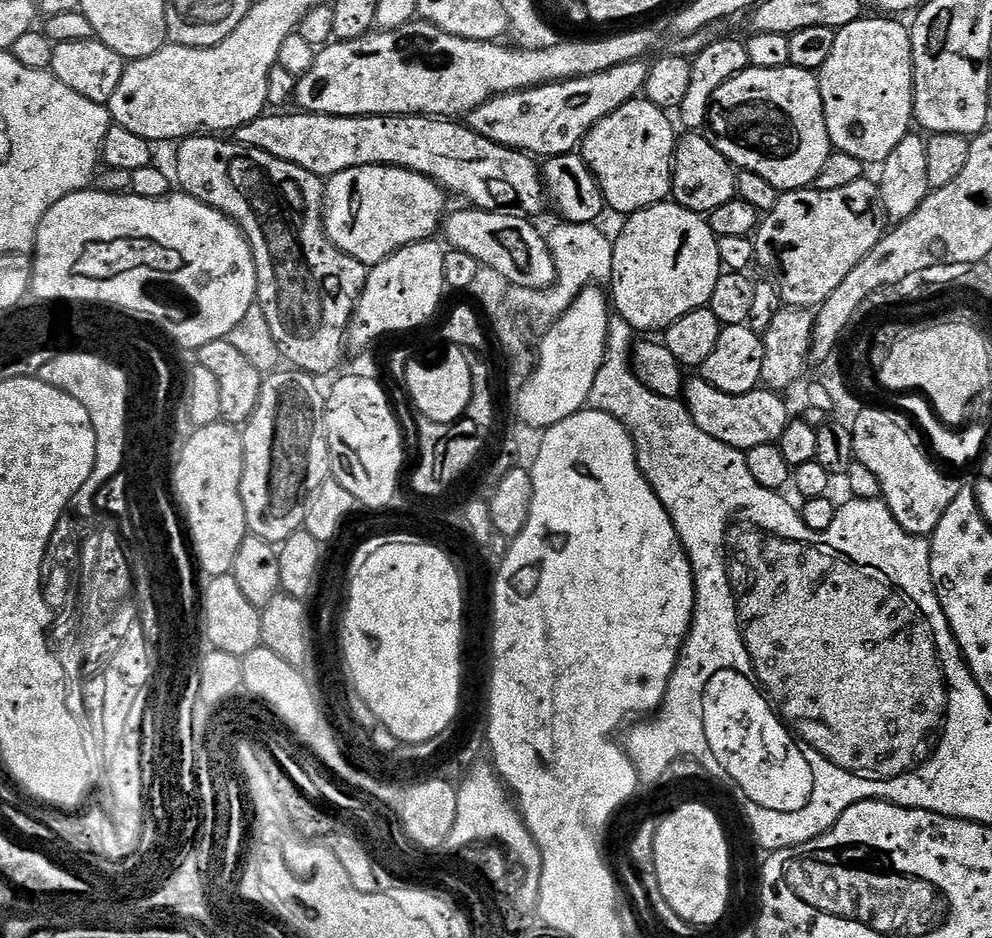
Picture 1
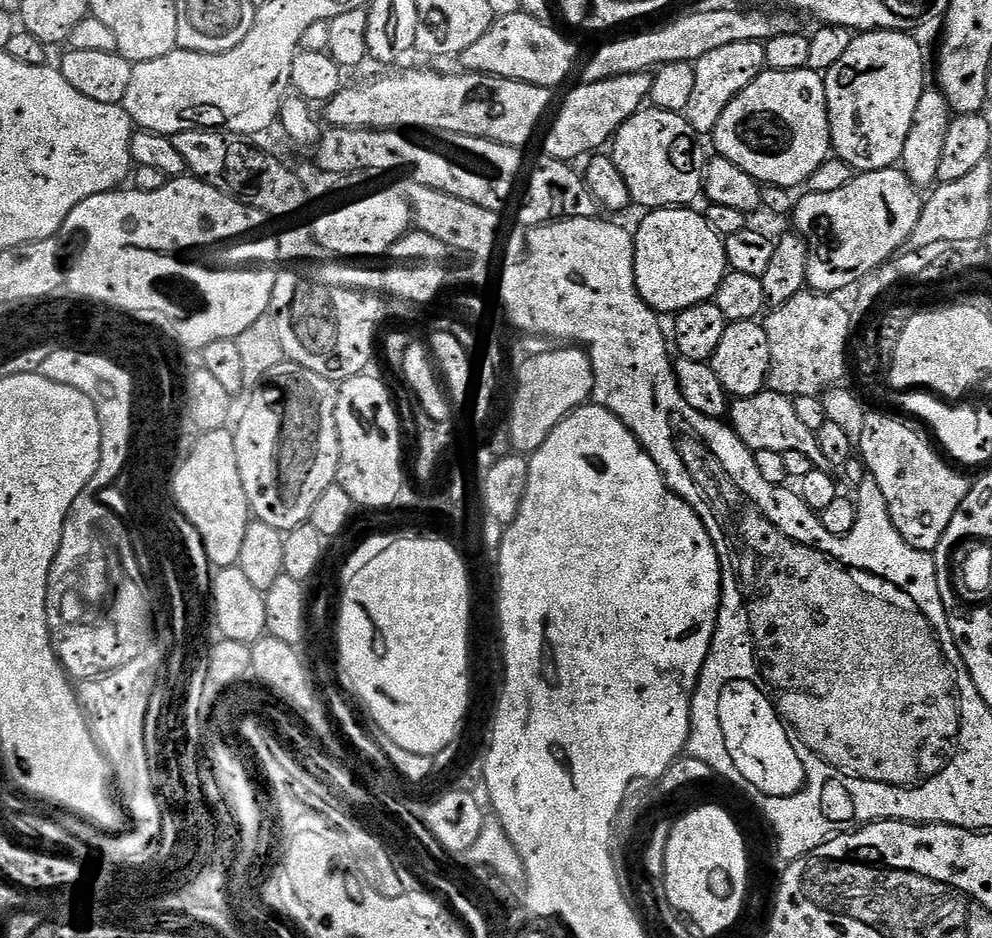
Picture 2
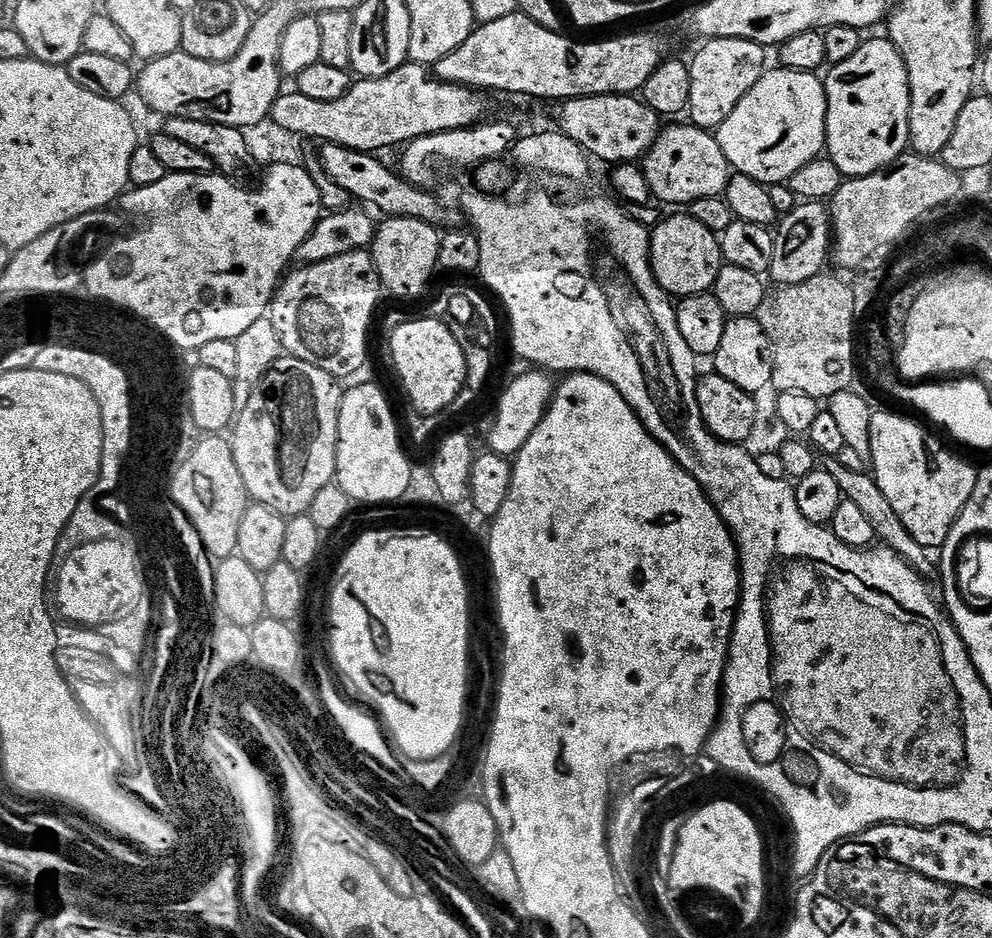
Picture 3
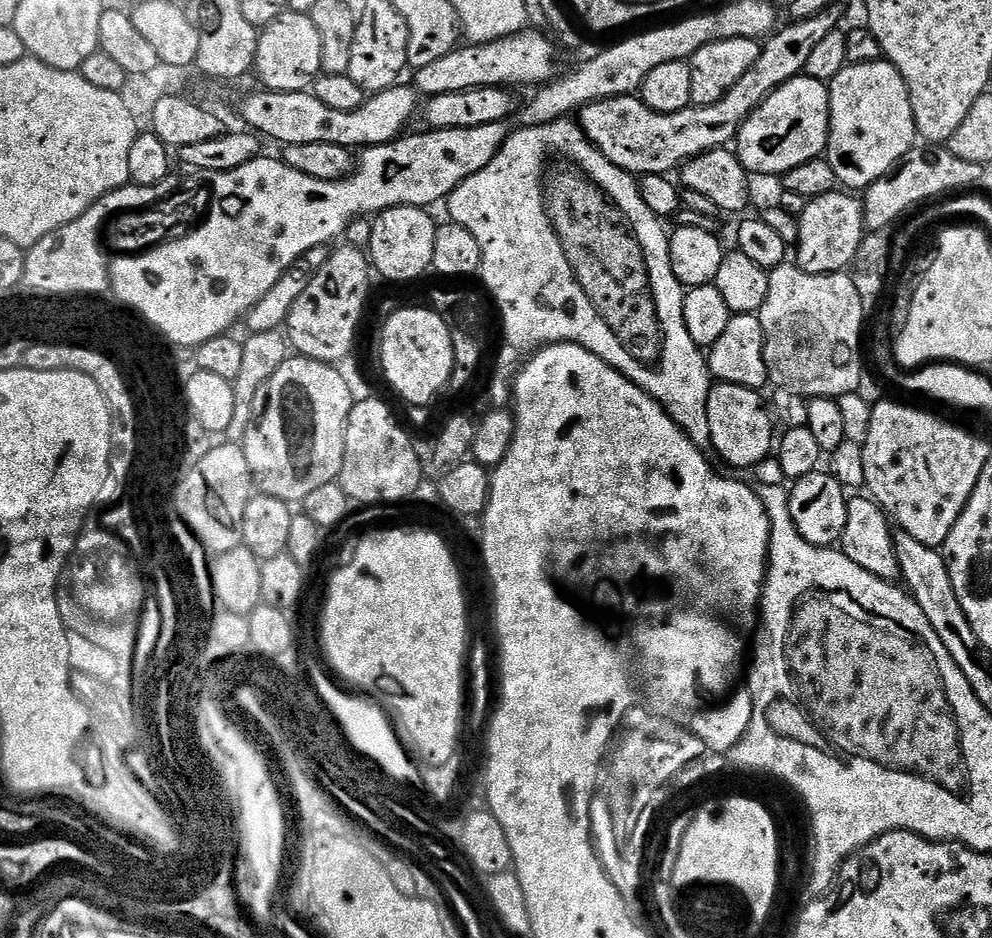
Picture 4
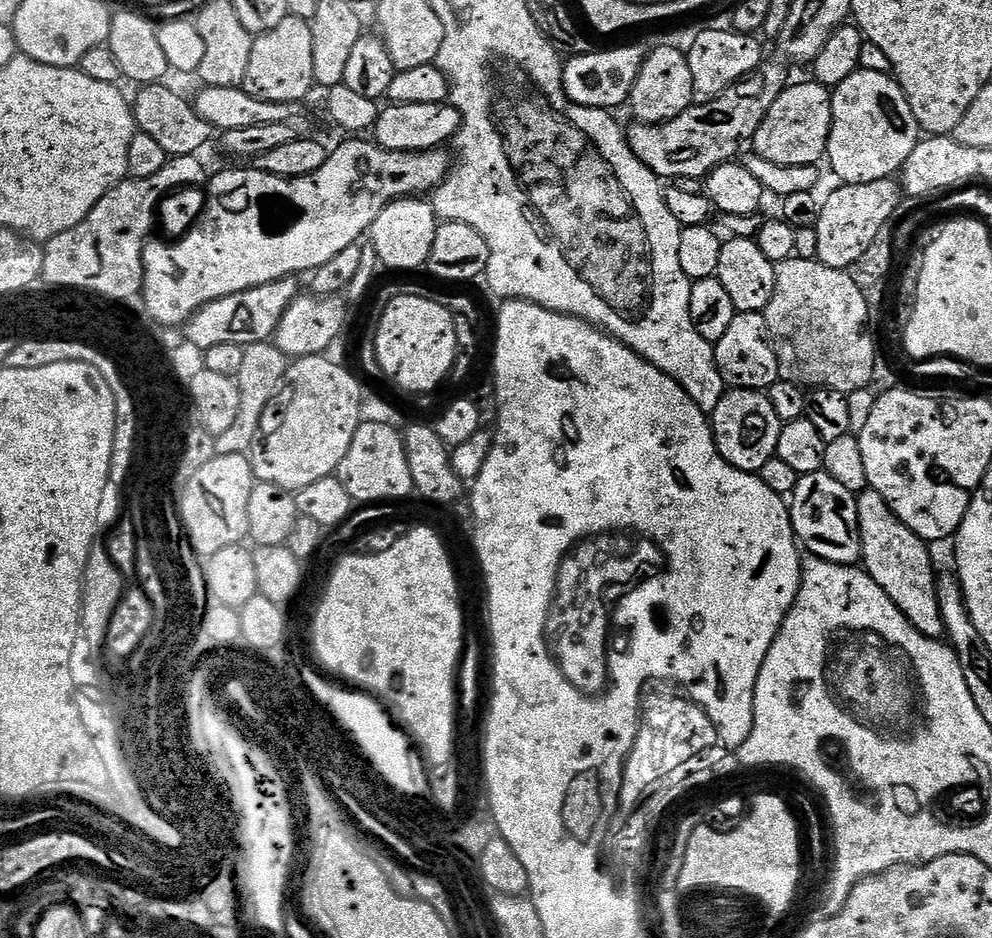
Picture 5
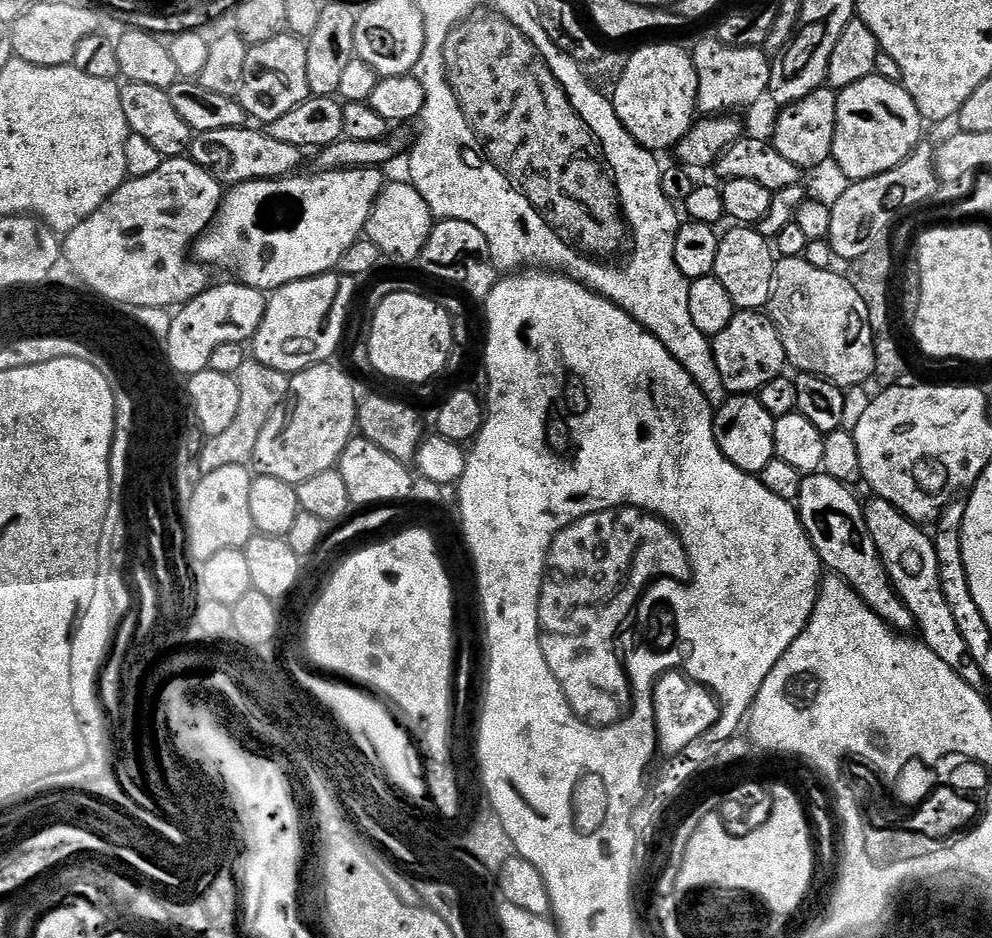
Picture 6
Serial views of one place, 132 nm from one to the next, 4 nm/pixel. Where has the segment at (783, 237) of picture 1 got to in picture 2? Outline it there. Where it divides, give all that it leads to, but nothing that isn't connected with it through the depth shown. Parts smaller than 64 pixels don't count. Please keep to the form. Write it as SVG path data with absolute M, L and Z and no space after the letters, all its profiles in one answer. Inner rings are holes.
M893 166L861 172L853 175L852 181L831 194L814 194L805 191L804 197L795 201L790 222L795 231L808 244L808 265L806 266L807 287L813 292L840 294L843 288L851 289L870 270L882 266L882 262L891 260L909 243L911 232L919 222L925 204L921 189L910 182L903 167Z

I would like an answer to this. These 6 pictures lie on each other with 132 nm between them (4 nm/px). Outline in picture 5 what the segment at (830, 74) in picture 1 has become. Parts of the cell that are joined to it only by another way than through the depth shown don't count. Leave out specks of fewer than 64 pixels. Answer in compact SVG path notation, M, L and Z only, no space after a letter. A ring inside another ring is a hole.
M861 70L850 74L850 78L846 78L846 82L842 82L832 92L832 129L826 161L843 183L861 184L895 177L920 139L922 133L914 118L914 110L910 110L910 102L906 102L903 90L891 75Z

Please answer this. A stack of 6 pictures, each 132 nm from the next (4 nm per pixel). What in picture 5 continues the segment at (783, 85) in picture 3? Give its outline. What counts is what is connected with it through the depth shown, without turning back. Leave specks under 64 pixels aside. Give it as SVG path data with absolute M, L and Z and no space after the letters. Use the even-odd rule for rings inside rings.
M807 82L784 89L784 93L770 106L770 114L758 126L754 137L755 155L778 166L819 165L828 151L828 139L832 129L832 92L821 84Z

